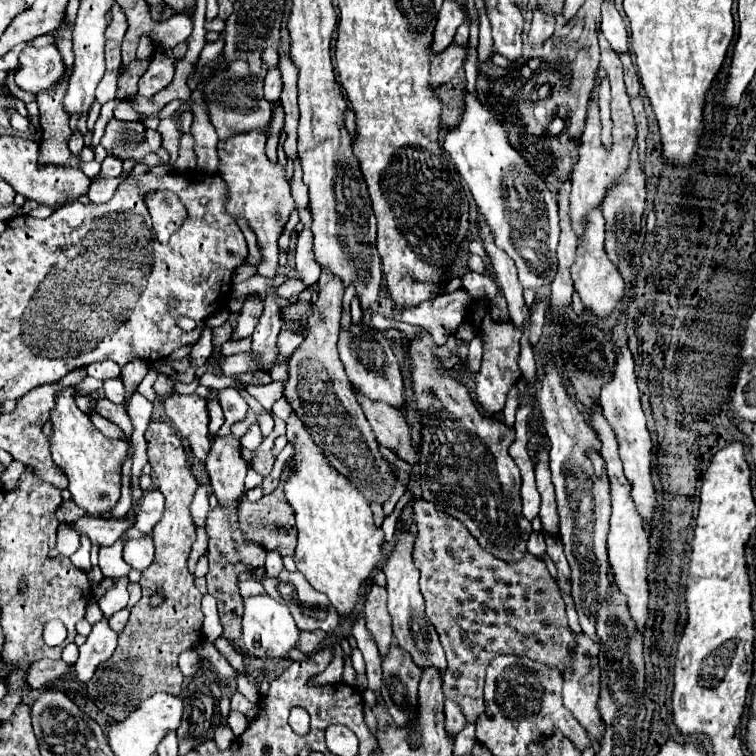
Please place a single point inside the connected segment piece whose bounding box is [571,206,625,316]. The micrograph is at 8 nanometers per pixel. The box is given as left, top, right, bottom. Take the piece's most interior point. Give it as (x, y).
(599, 284)

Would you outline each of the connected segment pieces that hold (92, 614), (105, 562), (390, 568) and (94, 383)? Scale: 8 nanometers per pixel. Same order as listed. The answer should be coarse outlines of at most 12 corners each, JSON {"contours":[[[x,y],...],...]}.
{"contours":[[[97,602],[87,605],[85,618],[94,625],[104,618]],[[125,540],[99,548],[103,578],[119,578],[131,570],[119,556]],[[397,520],[381,564],[393,634],[419,668],[445,660],[425,616],[415,538]],[[87,376],[76,386],[75,399],[102,388],[101,380]]]}

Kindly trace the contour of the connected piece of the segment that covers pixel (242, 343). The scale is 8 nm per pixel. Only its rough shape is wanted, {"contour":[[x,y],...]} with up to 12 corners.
{"contour":[[251,337],[228,340],[221,351],[224,357],[251,351]]}

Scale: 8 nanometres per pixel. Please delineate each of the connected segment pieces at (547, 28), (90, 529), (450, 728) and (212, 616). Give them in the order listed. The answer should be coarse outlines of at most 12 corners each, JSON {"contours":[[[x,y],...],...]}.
{"contours":[[[533,12],[527,38],[543,45],[555,30],[555,18]],[[83,518],[73,526],[99,546],[115,544],[135,524],[127,520]],[[445,700],[445,726],[451,736],[463,730],[467,720],[459,704]],[[203,596],[203,640],[215,642],[223,634],[215,598]]]}

